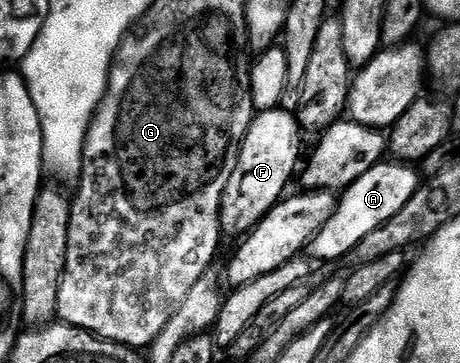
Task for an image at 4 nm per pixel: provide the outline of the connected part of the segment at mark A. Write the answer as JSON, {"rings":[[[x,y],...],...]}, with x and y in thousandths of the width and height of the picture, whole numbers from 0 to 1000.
{"rings":[[[826,446],[813,452],[785,490],[743,521],[735,543],[724,590],[707,623],[676,661],[672,694],[678,694],[693,716],[737,716],[754,705],[763,691],[778,686],[811,634],[820,634],[837,612],[846,612],[898,545],[898,534],[911,521],[915,485],[900,474],[896,455],[885,446],[859,446],[841,452]]]}

